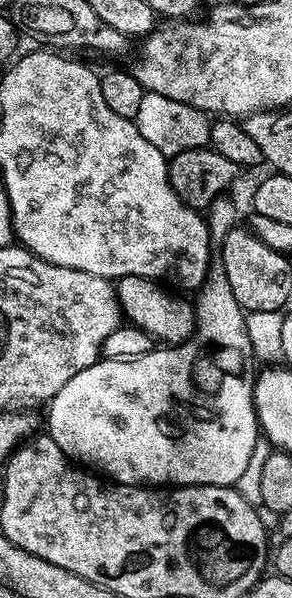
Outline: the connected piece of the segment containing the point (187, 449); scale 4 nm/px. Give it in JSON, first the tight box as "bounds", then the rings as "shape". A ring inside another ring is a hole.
{"bounds":[47,264,259,488],"shape":[[[220,264],[210,265],[205,273],[205,283],[195,294],[195,333],[185,342],[165,344],[147,352],[138,362],[123,360],[98,360],[91,368],[83,368],[79,376],[71,376],[63,388],[48,403],[49,427],[47,433],[59,444],[65,457],[76,460],[82,467],[92,468],[114,482],[124,482],[126,486],[148,484],[154,488],[172,488],[174,486],[233,486],[239,476],[243,476],[243,468],[247,468],[247,460],[251,460],[251,452],[255,449],[255,440],[259,436],[257,425],[257,409],[253,406],[253,384],[255,381],[255,359],[251,348],[251,336],[247,336],[245,323],[246,311],[235,300],[235,292],[231,292],[231,284],[227,284],[227,272],[223,272]]]}

